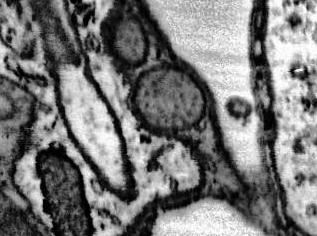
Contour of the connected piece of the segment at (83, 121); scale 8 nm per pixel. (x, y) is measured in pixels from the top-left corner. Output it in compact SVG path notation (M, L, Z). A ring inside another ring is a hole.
M49 35L47 45L49 45L49 51L55 61L55 73L57 73L57 81L59 81L59 97L63 103L63 115L67 119L73 139L81 147L83 155L97 169L101 179L107 183L107 187L111 187L111 191L127 197L127 191L131 191L133 181L129 179L129 167L127 167L127 159L125 159L125 151L123 151L123 139L115 125L115 117L113 117L111 109L107 107L105 99L99 95L99 89L95 87L95 83L69 57L69 51L65 49L61 35Z

